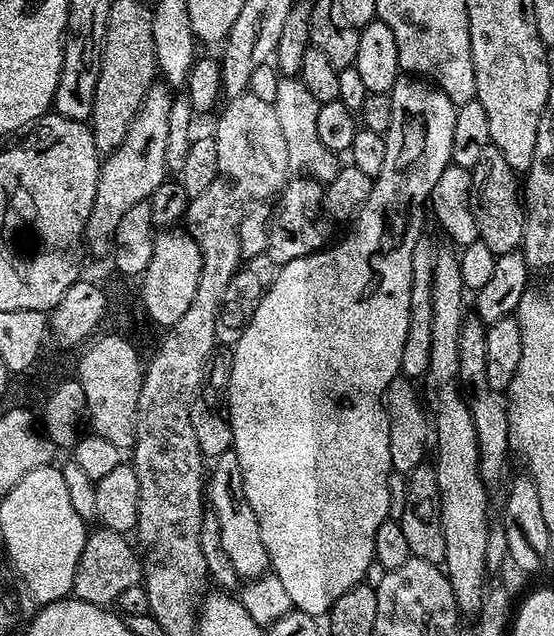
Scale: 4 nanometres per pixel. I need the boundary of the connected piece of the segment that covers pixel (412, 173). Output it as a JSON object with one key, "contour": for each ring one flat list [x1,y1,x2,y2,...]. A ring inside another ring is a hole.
{"contour":[[422,77,399,78,391,87,389,94,393,101,393,117,389,120,389,129,386,135,383,136,383,140,385,141,385,161,381,164,381,173,374,176,371,184,371,192,365,201,365,205,361,205,361,209,350,220,349,226,351,226,351,232,340,243,332,242,330,245,324,247,322,251,314,251,312,255,297,257,297,261,284,263,276,270,275,279,271,287,264,293,263,299,257,305,251,320,247,323,244,332,241,333,241,339,233,346,231,384,227,387,225,418,231,424,231,446,237,453,237,461,241,465,241,477,245,485,245,497,249,497,249,506,253,508,253,513,257,513,257,525,261,529,261,541,265,541,265,553,269,553,270,570,277,577,281,577,281,585,285,585,285,590,289,592,292,608,316,617,326,616,330,612,331,606,337,601,337,597,341,597,341,593,349,593,349,589,353,589,358,583,366,580,369,565,375,562,373,541,377,537,377,533,384,530,386,523,383,522,386,521,387,514,391,511,391,471,393,471,393,465,389,461,389,421,387,420,385,396,389,384,395,379,400,378,401,375,400,367,402,365,402,353,405,348,405,337,409,335,409,305,411,304,411,286,413,285,413,257,415,256,415,248,420,246,421,243,421,239,419,239,419,226,423,223,423,211,425,215,425,208,428,206,431,194,433,193,433,185,437,185,438,179,441,178,441,173,445,173,445,169,452,166,453,125,457,121,455,103,449,101,449,97,445,97,445,93,440,87,435,86,434,83]]}

